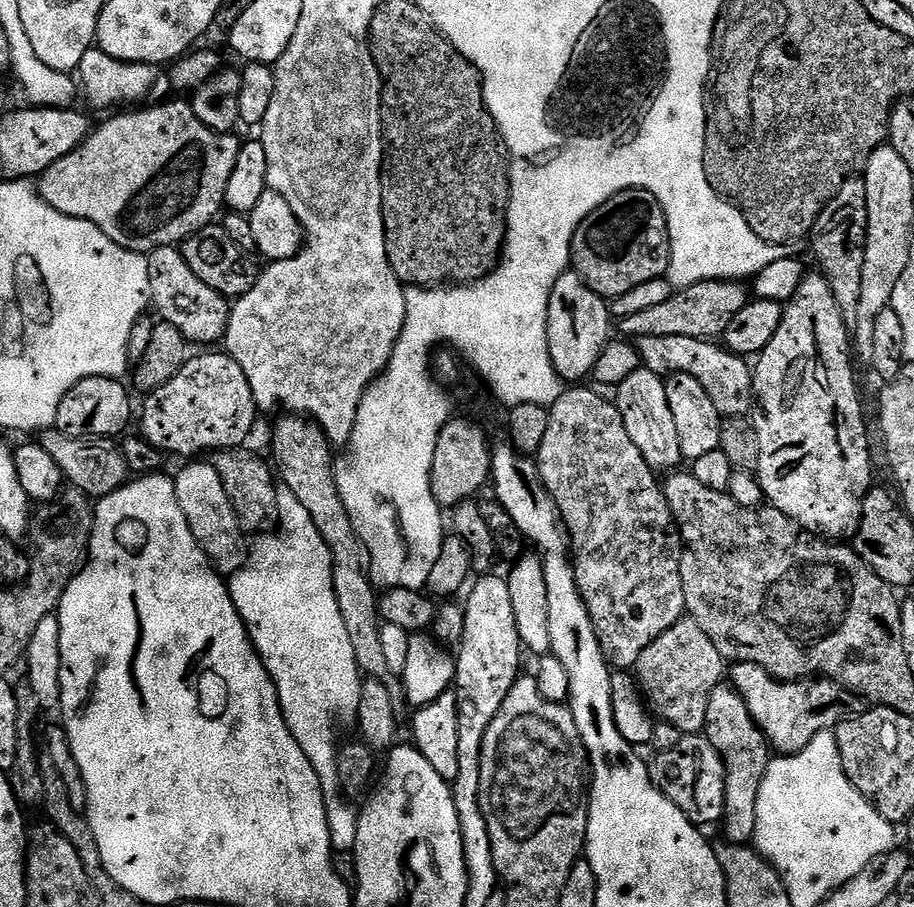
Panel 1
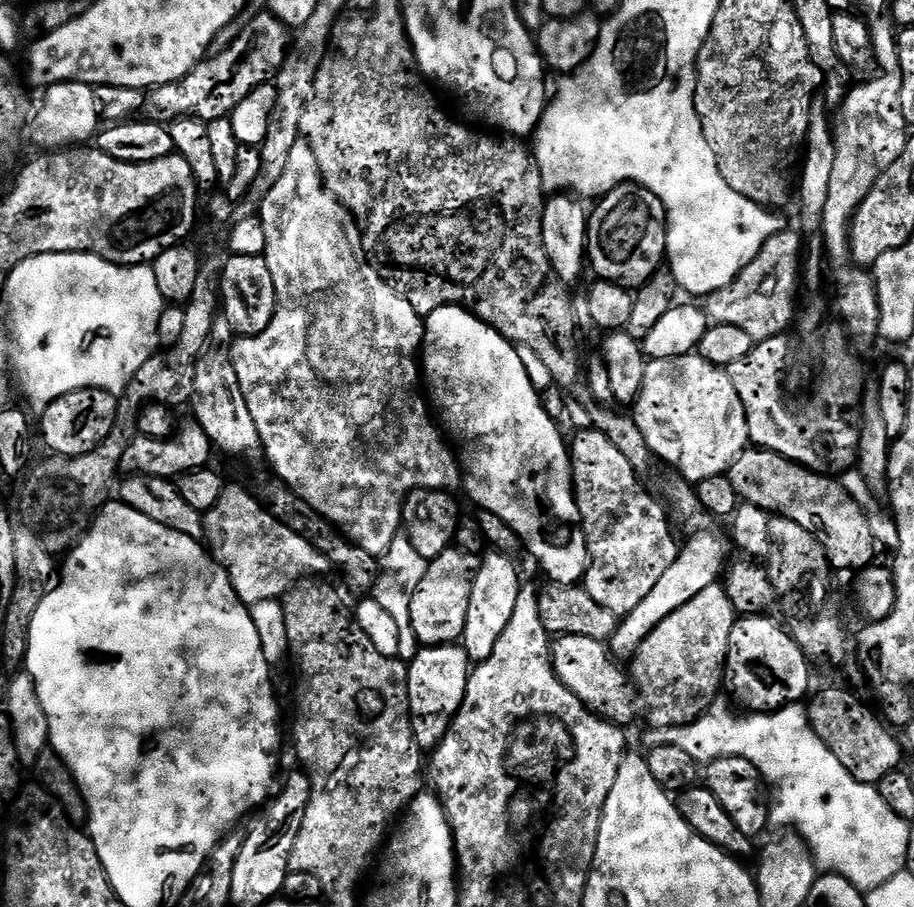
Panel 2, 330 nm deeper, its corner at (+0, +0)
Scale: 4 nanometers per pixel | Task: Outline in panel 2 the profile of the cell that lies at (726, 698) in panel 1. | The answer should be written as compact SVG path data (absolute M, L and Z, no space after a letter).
M744 614L736 621L730 630L730 646L728 647L728 666L724 670L726 688L732 691L731 699L741 709L752 714L777 712L780 708L787 708L790 704L800 704L803 696L808 692L808 667L810 661L804 651L798 646L791 631L785 629L776 620L771 620L768 614Z

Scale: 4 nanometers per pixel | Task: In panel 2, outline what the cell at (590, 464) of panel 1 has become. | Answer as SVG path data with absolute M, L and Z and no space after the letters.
M585 427L585 432L580 432L570 440L570 459L572 462L572 487L576 494L576 505L580 511L580 522L584 526L584 534L588 537L588 550L591 559L595 561L595 570L587 573L582 587L594 598L594 602L606 606L618 618L627 616L654 586L658 586L662 574L674 566L677 556L680 554L681 545L676 544L672 537L672 528L668 525L669 513L665 505L659 499L655 500L646 489L640 485L641 477L626 462L626 454L606 438L597 428Z

